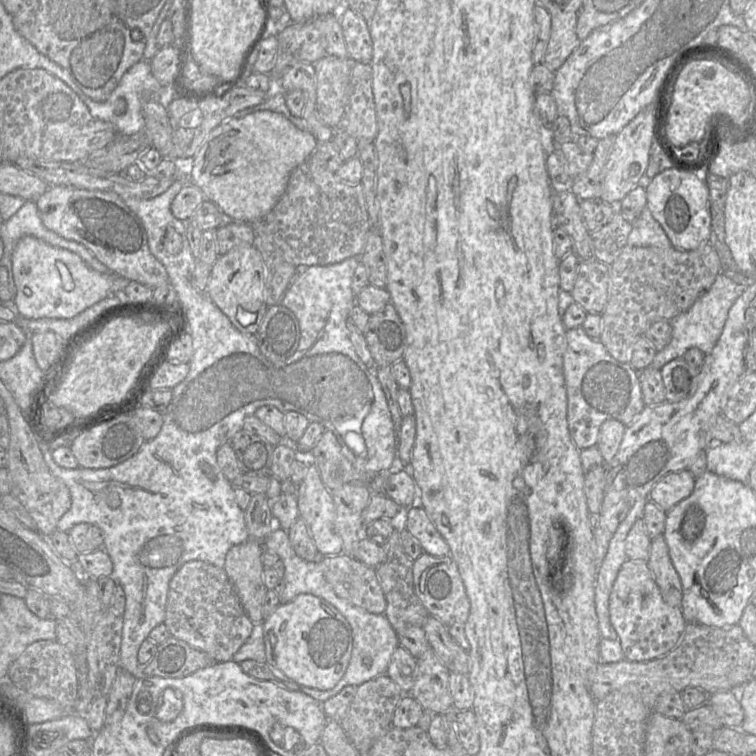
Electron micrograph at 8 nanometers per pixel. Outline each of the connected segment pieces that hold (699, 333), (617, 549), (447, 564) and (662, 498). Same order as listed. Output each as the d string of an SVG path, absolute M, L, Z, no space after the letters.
M719 273L711 287L697 299L686 311L671 320L672 336L668 345L658 352L649 367L660 370L668 362L682 358L691 348L701 349L705 355L711 355L716 346L728 313L744 286L738 285L724 273Z
M646 499L634 501L635 508L627 513L624 522L610 542L607 554L601 562L596 579L595 603L599 618L599 627L602 638L618 640L617 633L609 620L609 598L613 584L622 565L628 558L625 553L625 536L632 522L642 516L645 510Z
M423 553L414 560L413 581L416 594L429 613L444 624L455 641L466 651L469 643L465 635L465 624L470 614L470 600L456 563L450 556L431 556Z
M688 470L669 473L653 487L647 498L647 502L651 502L654 507L663 506L672 508L691 495L695 487L695 481L696 477Z

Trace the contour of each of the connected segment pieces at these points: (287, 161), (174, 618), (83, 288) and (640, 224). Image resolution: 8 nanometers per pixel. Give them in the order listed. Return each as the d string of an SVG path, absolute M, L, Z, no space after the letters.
M269 110L232 117L214 128L192 158L190 184L203 192L233 222L254 223L264 218L285 193L292 171L317 149L318 140Z
M204 561L188 562L172 577L163 624L172 637L207 653L216 662L231 660L255 625L243 609L225 570Z
M31 235L18 240L12 252L12 273L16 286L15 310L27 319L69 319L115 292L123 292L128 280L112 273L100 273L77 254Z
M647 206L632 222L628 245L636 247L673 247L662 226L653 218Z

